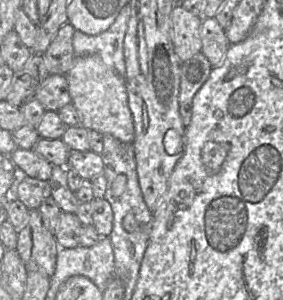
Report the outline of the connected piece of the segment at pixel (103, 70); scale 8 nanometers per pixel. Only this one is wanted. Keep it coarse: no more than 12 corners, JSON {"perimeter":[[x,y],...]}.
{"perimeter":[[99,55],[65,76],[81,125],[132,144],[124,76]]}

